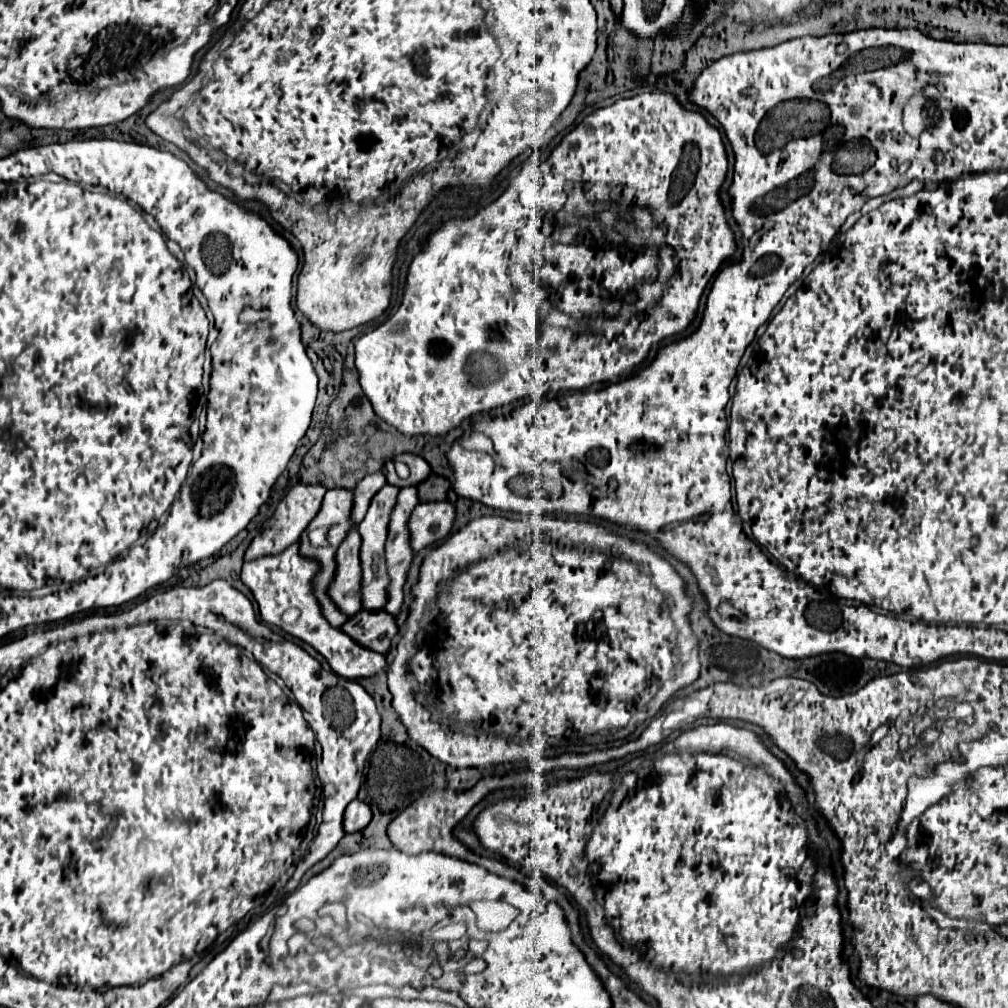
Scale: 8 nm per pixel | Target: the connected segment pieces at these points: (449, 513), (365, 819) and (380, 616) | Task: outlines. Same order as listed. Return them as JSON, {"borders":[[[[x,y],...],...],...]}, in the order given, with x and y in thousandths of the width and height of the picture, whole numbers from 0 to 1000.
{"borders":[[[[422,498],[416,500],[406,518],[408,542],[412,548],[424,544],[447,530],[451,518],[451,502],[447,498]]],[[[350,794],[342,806],[342,825],[350,827],[360,823],[368,815],[368,800],[360,794]]],[[[358,605],[356,609],[348,611],[344,621],[340,623],[352,637],[358,637],[366,645],[374,645],[378,649],[384,649],[388,643],[388,635],[396,629],[396,621],[392,617],[392,611],[376,605],[376,607],[364,607]]]]}

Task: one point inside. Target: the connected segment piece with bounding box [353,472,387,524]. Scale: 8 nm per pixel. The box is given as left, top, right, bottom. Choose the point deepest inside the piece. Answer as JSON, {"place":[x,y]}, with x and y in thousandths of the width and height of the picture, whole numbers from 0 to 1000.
{"place":[367,481]}

